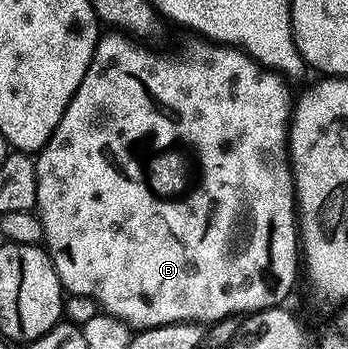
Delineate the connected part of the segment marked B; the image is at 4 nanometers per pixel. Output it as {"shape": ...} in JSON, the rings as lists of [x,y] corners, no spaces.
{"shape":[[[108,33],[108,34],[112,34],[112,35],[104,35],[104,34],[101,34],[101,35],[100,35],[100,36],[99,36],[99,38],[97,38],[97,40],[96,40],[96,48],[95,48],[95,49],[94,49],[94,53],[93,53],[93,54],[92,54],[92,60],[91,60],[91,61],[90,61],[90,63],[89,63],[89,65],[88,65],[88,68],[87,68],[87,69],[86,69],[86,73],[85,73],[85,74],[84,74],[84,76],[83,76],[83,77],[82,77],[82,81],[81,81],[81,82],[80,82],[80,84],[79,84],[79,85],[78,85],[78,89],[77,89],[77,90],[76,90],[76,92],[75,92],[75,93],[74,93],[74,97],[73,97],[73,98],[72,98],[72,100],[71,100],[71,101],[69,101],[69,102],[68,102],[68,104],[67,104],[67,105],[66,105],[66,113],[62,113],[62,121],[61,121],[61,122],[60,122],[60,123],[59,123],[59,124],[58,124],[58,125],[57,125],[57,126],[56,126],[56,128],[55,128],[55,129],[54,129],[54,133],[53,133],[53,134],[52,134],[52,136],[51,136],[51,137],[50,137],[50,138],[49,138],[49,139],[48,139],[48,144],[46,144],[46,145],[45,145],[45,147],[41,147],[41,148],[40,148],[40,150],[39,150],[39,152],[38,152],[38,154],[37,154],[37,155],[36,155],[36,156],[35,156],[35,160],[36,160],[36,180],[37,180],[37,181],[38,181],[38,193],[37,193],[37,194],[36,194],[36,206],[35,206],[35,208],[34,208],[34,211],[35,211],[35,214],[37,214],[37,215],[39,215],[39,217],[40,217],[40,224],[41,224],[41,225],[42,225],[42,229],[43,229],[43,230],[44,230],[44,241],[43,241],[43,246],[44,246],[44,247],[45,247],[45,248],[46,248],[46,250],[47,250],[47,252],[48,252],[48,255],[49,255],[49,256],[50,256],[50,258],[51,258],[51,259],[52,259],[52,264],[53,264],[53,265],[54,265],[54,269],[55,269],[55,270],[56,270],[56,272],[57,272],[57,273],[58,273],[58,277],[59,277],[59,278],[60,278],[60,284],[62,284],[62,286],[63,286],[63,287],[64,287],[64,290],[65,290],[65,292],[67,292],[67,294],[68,294],[68,295],[69,295],[69,296],[72,296],[72,295],[85,295],[85,297],[86,297],[86,298],[88,298],[88,299],[93,299],[93,301],[94,301],[94,302],[96,302],[96,303],[101,303],[101,305],[102,305],[102,306],[100,306],[100,307],[101,307],[101,308],[103,308],[103,310],[104,310],[104,311],[105,311],[105,312],[107,312],[107,313],[108,313],[108,314],[109,314],[109,315],[113,315],[113,316],[115,316],[115,317],[116,317],[116,318],[120,318],[120,319],[123,319],[123,320],[124,320],[124,321],[125,321],[125,323],[128,323],[128,324],[129,324],[129,326],[130,326],[130,327],[131,327],[131,328],[132,328],[132,329],[143,329],[143,328],[145,328],[145,327],[157,327],[157,326],[158,326],[158,325],[170,325],[170,324],[171,324],[171,323],[199,323],[199,324],[201,324],[201,325],[211,325],[211,324],[213,324],[213,323],[216,323],[216,322],[218,322],[218,320],[219,320],[219,319],[222,319],[222,318],[226,318],[226,317],[230,317],[230,316],[231,316],[231,315],[238,315],[238,316],[243,316],[243,315],[244,315],[244,314],[245,314],[245,313],[251,313],[251,312],[253,312],[253,311],[261,311],[261,310],[262,310],[262,309],[266,309],[266,308],[267,308],[267,307],[278,307],[278,306],[281,306],[281,304],[283,304],[283,303],[284,303],[284,302],[285,302],[285,300],[284,300],[284,298],[286,298],[286,297],[287,297],[287,295],[288,295],[288,294],[290,294],[290,293],[291,293],[291,291],[292,291],[292,290],[294,290],[294,289],[295,289],[295,287],[296,287],[296,267],[297,267],[297,271],[298,271],[298,264],[299,264],[299,263],[300,263],[300,262],[301,262],[301,259],[302,259],[302,243],[301,243],[301,240],[300,240],[300,239],[299,239],[299,238],[298,238],[298,204],[297,204],[297,202],[296,202],[296,188],[295,188],[295,186],[294,186],[294,184],[293,184],[293,181],[292,181],[292,168],[291,168],[291,166],[290,166],[290,156],[289,156],[289,154],[288,154],[288,152],[287,152],[287,150],[286,150],[286,144],[287,144],[287,142],[288,142],[288,128],[289,128],[289,126],[290,126],[290,116],[291,116],[291,114],[292,114],[292,112],[293,112],[293,110],[294,110],[294,99],[293,99],[293,96],[291,96],[291,97],[290,97],[290,96],[288,96],[288,87],[287,87],[287,85],[288,85],[288,86],[289,86],[289,84],[288,84],[288,83],[287,83],[287,82],[286,82],[286,79],[285,79],[285,76],[283,76],[283,75],[278,75],[278,74],[276,74],[276,72],[274,72],[274,71],[270,71],[270,70],[268,70],[268,68],[267,68],[267,67],[262,67],[262,66],[260,66],[260,64],[258,64],[258,63],[255,63],[255,62],[254,62],[254,61],[253,61],[253,59],[251,59],[251,58],[249,58],[249,56],[248,56],[248,55],[247,55],[247,54],[245,54],[245,52],[244,52],[244,51],[240,51],[240,50],[238,50],[238,49],[237,49],[237,48],[236,48],[236,47],[226,47],[226,46],[223,46],[223,45],[221,45],[221,44],[218,44],[218,43],[214,43],[214,42],[211,42],[211,41],[205,41],[205,40],[204,40],[204,39],[203,39],[203,38],[200,38],[200,37],[196,37],[196,38],[193,38],[193,40],[194,40],[194,41],[193,41],[193,43],[188,43],[188,44],[186,44],[186,45],[185,45],[185,47],[184,47],[184,55],[159,55],[159,53],[158,53],[158,52],[156,52],[156,51],[151,51],[151,49],[150,49],[150,48],[148,48],[148,47],[143,47],[143,45],[145,45],[145,44],[144,44],[144,43],[143,43],[143,42],[140,42],[140,41],[137,41],[137,40],[136,40],[136,39],[135,39],[135,38],[132,38],[132,37],[129,37],[129,36],[128,36],[128,35],[127,35],[127,34],[124,34],[124,33]]]}

